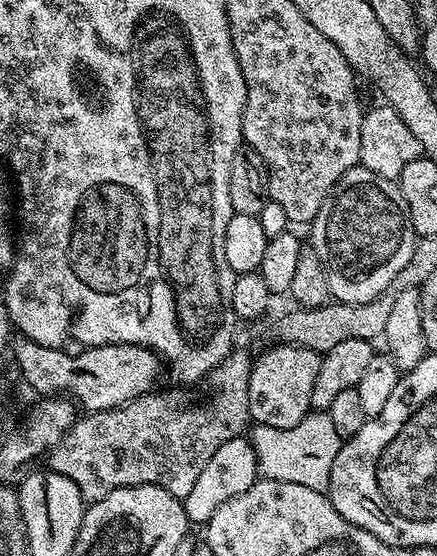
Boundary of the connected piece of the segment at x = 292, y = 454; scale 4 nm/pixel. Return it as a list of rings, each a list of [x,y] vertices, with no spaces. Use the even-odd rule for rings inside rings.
[[[310,411],[308,416],[290,428],[254,423],[251,439],[257,470],[264,479],[295,482],[298,486],[311,486],[311,490],[328,493],[331,466],[335,466],[335,454],[339,454],[343,443],[341,436],[335,434],[335,425],[332,424],[328,411]]]

